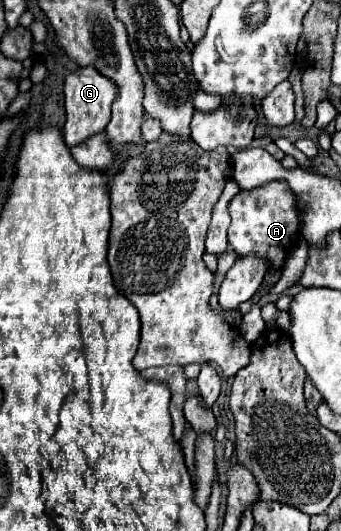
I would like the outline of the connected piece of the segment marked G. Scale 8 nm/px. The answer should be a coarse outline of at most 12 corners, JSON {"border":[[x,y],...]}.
{"border":[[87,65],[65,77],[65,143],[103,131],[119,93]]}

